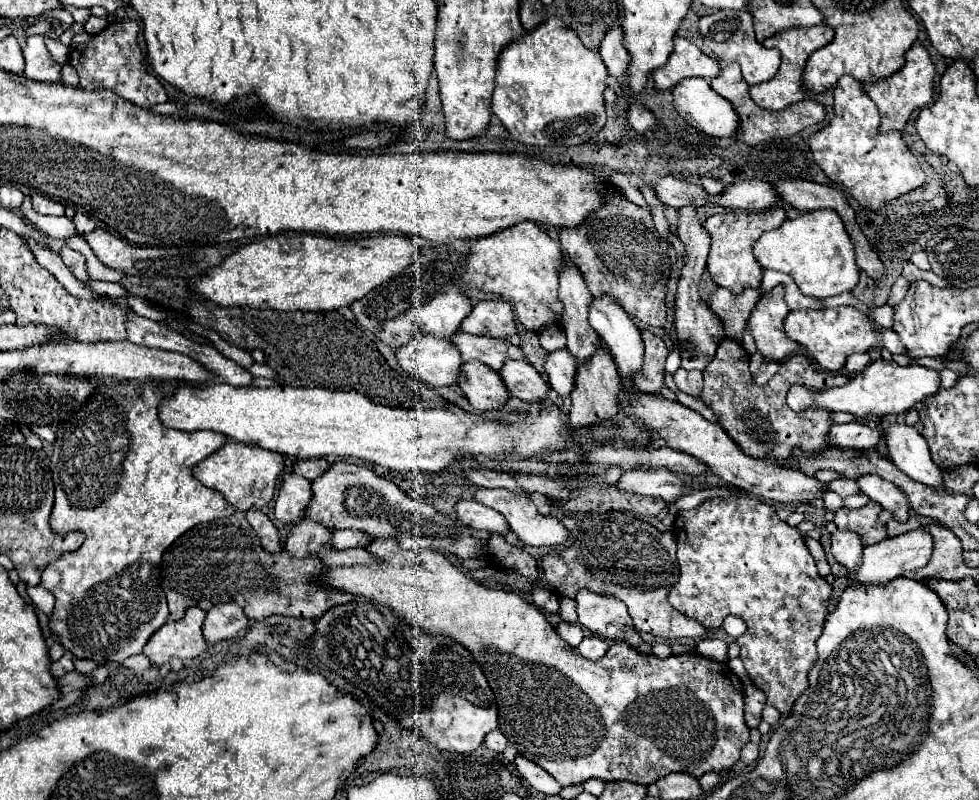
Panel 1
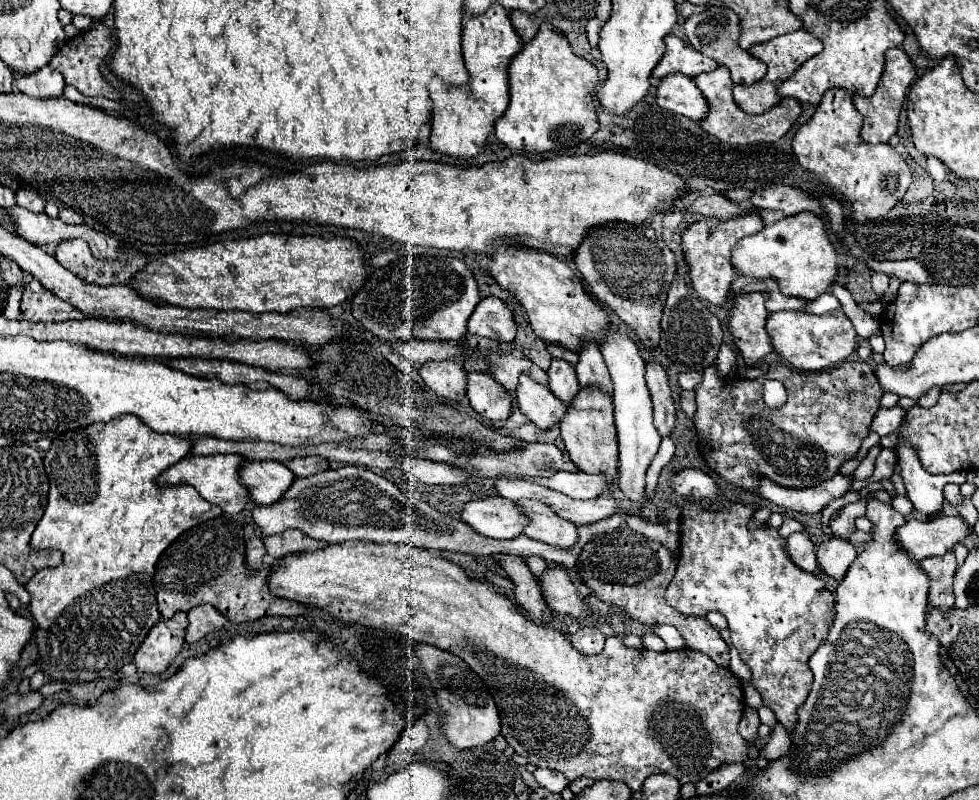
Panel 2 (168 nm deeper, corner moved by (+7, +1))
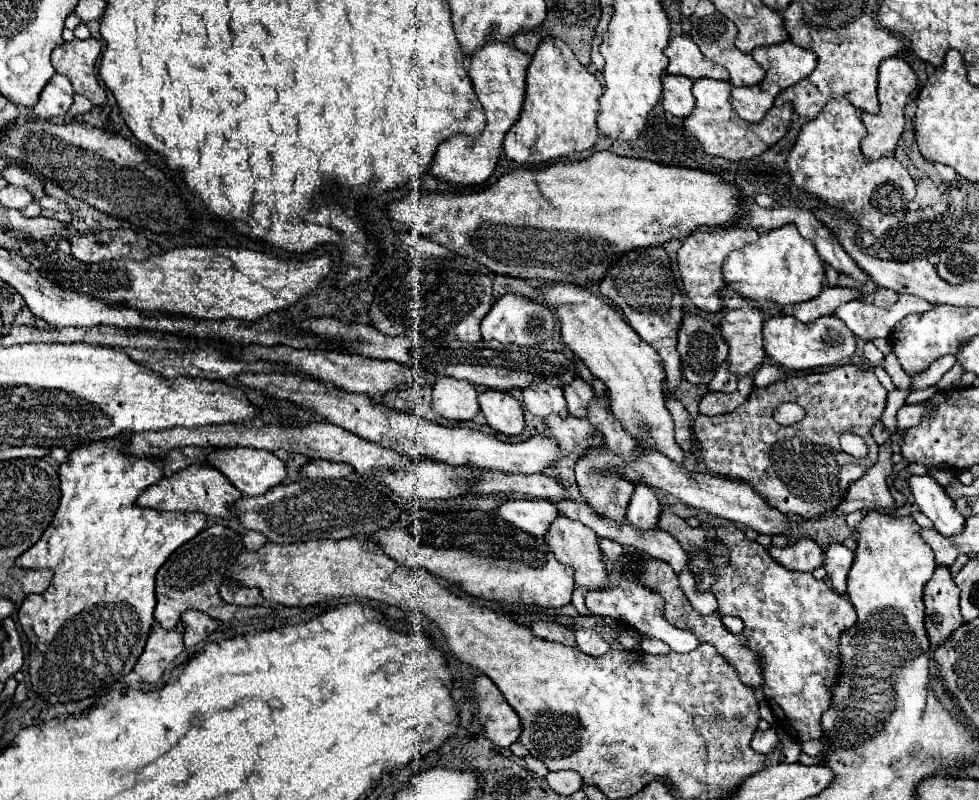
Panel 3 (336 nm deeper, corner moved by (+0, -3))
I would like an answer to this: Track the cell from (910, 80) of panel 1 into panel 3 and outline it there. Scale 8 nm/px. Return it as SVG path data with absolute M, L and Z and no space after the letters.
M888 57L880 63L880 73L878 73L880 111L874 115L862 113L862 123L868 129L868 135L862 139L862 153L868 159L880 159L882 155L890 155L896 149L896 143L904 131L904 105L910 93L916 89L916 85L918 85L918 77L902 57Z

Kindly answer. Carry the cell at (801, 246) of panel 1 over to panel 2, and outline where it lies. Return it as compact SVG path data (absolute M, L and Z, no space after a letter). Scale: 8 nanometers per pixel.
M811 213L783 217L773 225L765 225L759 233L741 239L731 251L731 263L739 275L775 279L783 295L803 299L817 299L837 277L837 249L829 239L825 221Z

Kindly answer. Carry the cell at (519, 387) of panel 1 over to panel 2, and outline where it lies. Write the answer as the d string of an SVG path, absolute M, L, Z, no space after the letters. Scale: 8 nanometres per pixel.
M521 375L515 399L523 415L527 415L539 429L547 431L557 425L567 411L567 405L559 401L547 385L535 383L529 375Z

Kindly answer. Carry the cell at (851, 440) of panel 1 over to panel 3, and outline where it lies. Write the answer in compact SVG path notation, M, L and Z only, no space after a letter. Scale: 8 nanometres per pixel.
M920 403L920 405L904 405L898 411L898 433L904 433L912 425L920 423L920 415L924 415L924 403Z

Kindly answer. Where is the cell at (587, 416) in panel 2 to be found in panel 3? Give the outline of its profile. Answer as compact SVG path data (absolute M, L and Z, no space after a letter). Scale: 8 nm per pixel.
M606 445L592 447L592 451L586 451L586 455L582 455L576 461L576 483L578 483L580 493L586 497L586 501L590 503L590 507L596 513L602 513L604 517L612 517L616 521L624 519L626 507L628 507L632 491L634 491L634 485L628 479L624 479L620 473L618 475L614 473L614 467L624 467L626 463L628 461L622 455L608 449Z

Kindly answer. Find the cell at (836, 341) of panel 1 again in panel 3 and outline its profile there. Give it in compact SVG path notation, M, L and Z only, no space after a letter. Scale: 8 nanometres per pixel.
M776 315L764 323L764 347L766 355L782 367L790 371L808 371L846 363L856 351L856 335L834 315L820 317L812 323L802 323L792 315Z

